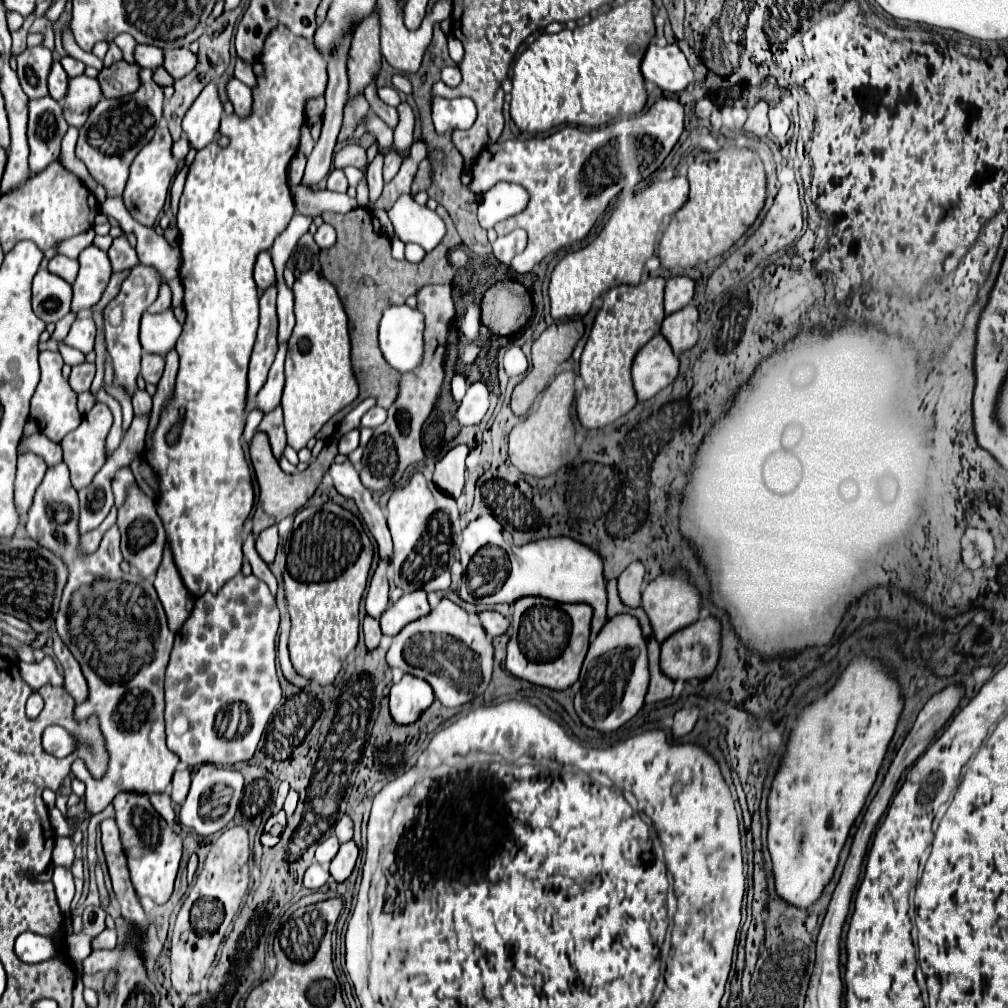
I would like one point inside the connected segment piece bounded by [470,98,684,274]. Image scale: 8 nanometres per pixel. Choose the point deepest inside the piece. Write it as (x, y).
(572, 175)

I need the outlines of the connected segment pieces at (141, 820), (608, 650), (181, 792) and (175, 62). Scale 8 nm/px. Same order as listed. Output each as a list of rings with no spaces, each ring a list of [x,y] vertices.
[[[120,792],[114,798],[116,822],[120,828],[120,838],[128,858],[128,868],[132,884],[138,896],[150,896],[156,904],[166,904],[174,890],[174,880],[178,874],[178,864],[182,858],[182,838],[170,828],[170,824],[152,808],[148,794],[140,792]]]
[[[622,614],[606,622],[600,634],[590,642],[588,656],[580,672],[580,690],[574,708],[582,722],[602,732],[612,732],[626,724],[644,704],[648,692],[648,644],[640,622],[632,614]]]
[[[182,766],[174,772],[174,778],[172,778],[172,792],[170,792],[172,800],[180,804],[188,796],[188,788],[190,788],[190,770]]]
[[[174,48],[164,54],[164,68],[172,78],[184,78],[192,68],[196,68],[196,54],[188,48]]]

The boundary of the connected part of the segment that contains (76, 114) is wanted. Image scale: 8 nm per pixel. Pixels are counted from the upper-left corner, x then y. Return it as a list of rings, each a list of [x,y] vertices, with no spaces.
[[[86,74],[70,78],[68,94],[62,98],[64,118],[70,126],[82,128],[88,120],[88,112],[94,108],[96,102],[102,100],[100,82],[96,78],[88,78]]]

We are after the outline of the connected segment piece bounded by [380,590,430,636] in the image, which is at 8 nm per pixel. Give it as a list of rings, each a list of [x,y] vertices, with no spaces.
[[[414,590],[404,594],[398,602],[394,602],[380,618],[382,634],[396,636],[406,624],[426,616],[430,612],[430,604],[424,590]]]

